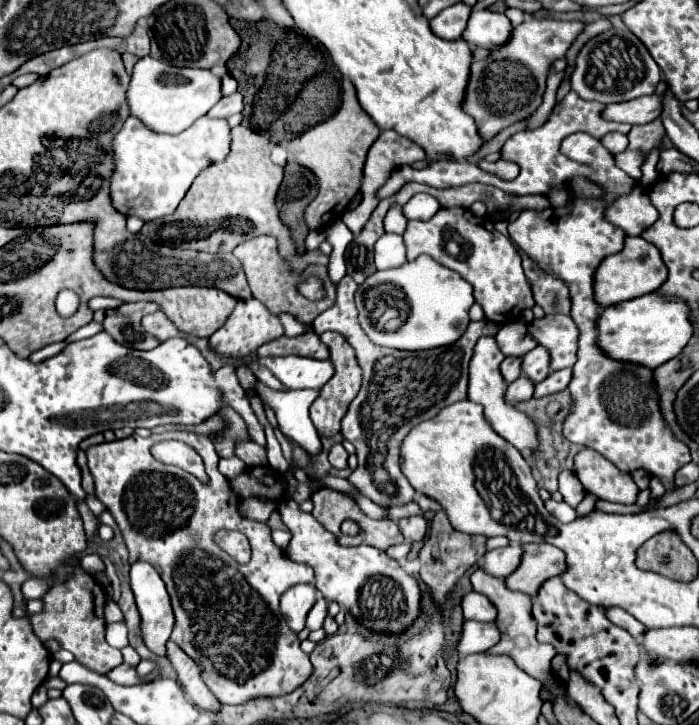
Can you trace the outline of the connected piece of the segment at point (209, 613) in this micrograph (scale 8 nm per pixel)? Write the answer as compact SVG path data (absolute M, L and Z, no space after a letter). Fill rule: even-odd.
M169 431L161 435L149 435L147 439L133 433L131 437L91 445L87 449L87 465L95 481L95 497L117 521L119 531L125 537L129 563L139 560L153 565L171 565L161 567L161 573L169 579L169 595L173 601L173 641L201 667L201 677L211 693L225 705L237 705L253 697L287 695L311 677L313 665L301 651L297 635L287 627L283 615L279 613L279 597L297 583L313 581L313 569L291 561L273 543L271 529L265 523L241 517L237 509L241 499L229 489L229 481L217 471L217 461L219 457L211 439L191 431ZM163 439L179 439L189 443L203 457L205 471L213 483L203 485L183 469L155 461L149 453L149 447ZM217 529L235 529L249 539L251 561L247 565L239 565L213 543L213 533Z

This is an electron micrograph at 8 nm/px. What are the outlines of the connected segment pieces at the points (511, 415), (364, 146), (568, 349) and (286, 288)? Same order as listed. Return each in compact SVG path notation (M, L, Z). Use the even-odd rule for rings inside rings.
M481 337L477 341L477 345L473 349L473 359L471 359L471 365L469 365L469 399L473 403L483 405L487 421L491 423L491 427L503 439L507 439L519 451L525 451L525 449L533 451L537 447L537 429L535 429L533 421L527 415L519 413L513 405L503 401L503 393L505 393L505 387L507 387L501 373L499 373L499 363L503 359L505 359L505 355L499 351L499 347L495 343L495 337Z
M349 79L341 81L339 99L341 103L333 117L311 127L309 131L297 135L287 143L291 159L295 159L301 167L307 167L319 179L319 193L305 209L305 223L309 231L317 231L319 227L329 223L333 219L333 209L337 217L339 211L347 211L349 203L361 189L367 151L381 133L381 129L373 123L373 119L361 109L355 95L355 87L349 83Z
M545 315L543 319L533 319L527 327L537 345L547 347L551 355L551 373L563 367L573 367L577 361L577 337L579 331L569 315Z
M261 235L261 237L255 237L251 241L245 241L241 245L237 245L233 249L233 255L241 261L243 265L243 271L247 275L247 283L251 285L251 293L255 299L259 299L266 308L275 313L275 315L281 315L281 313L289 313L293 315L297 321L303 323L311 323L317 317L317 315L323 313L325 309L329 309L335 303L335 285L329 283L329 276L327 275L327 266L323 265L310 265L301 275L297 273L291 273L289 267L283 263L283 259L279 257L277 253L277 241L273 237L267 237L267 235ZM314 275L317 279L321 279L323 283L323 289L325 289L325 297L319 299L319 301L309 301L307 297L301 297L299 291L297 291L297 285L306 279L308 276Z

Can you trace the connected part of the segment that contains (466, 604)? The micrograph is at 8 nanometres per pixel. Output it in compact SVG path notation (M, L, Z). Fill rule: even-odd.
M467 593L461 601L461 609L463 609L463 619L469 621L469 619L475 619L475 621L495 621L495 607L491 605L491 601L481 595L481 593Z

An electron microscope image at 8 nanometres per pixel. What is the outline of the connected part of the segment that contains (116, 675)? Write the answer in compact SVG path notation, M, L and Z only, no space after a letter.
M121 663L119 667L111 669L105 677L109 677L113 683L119 683L119 685L137 685L137 683L145 681L145 679L139 679L135 673L135 667L127 665L127 663Z

